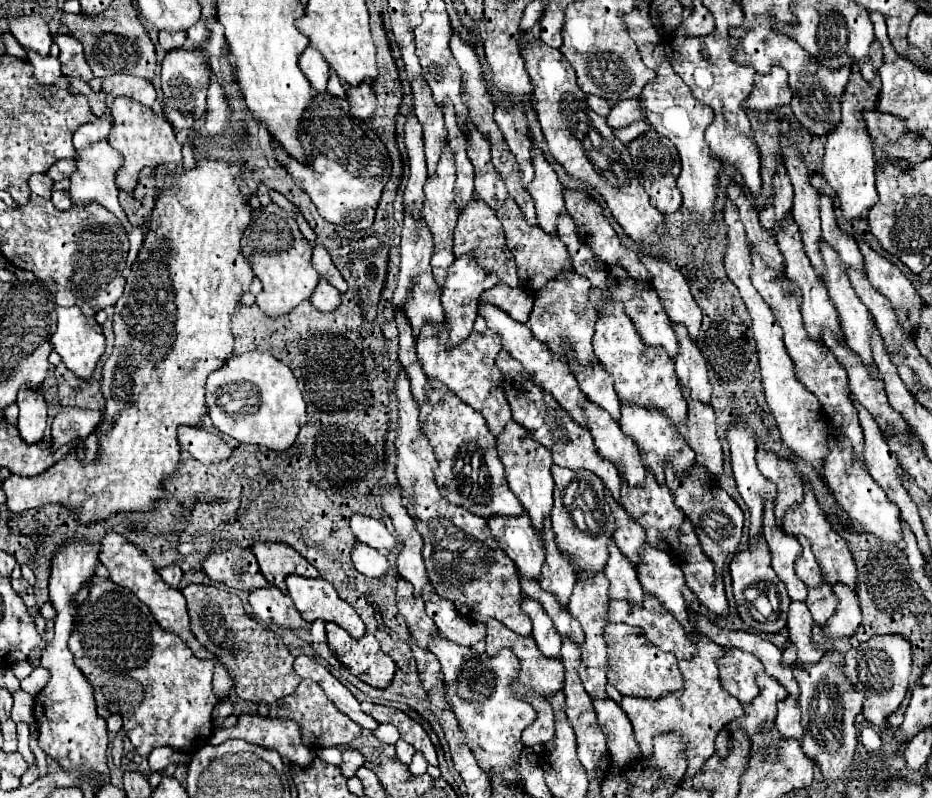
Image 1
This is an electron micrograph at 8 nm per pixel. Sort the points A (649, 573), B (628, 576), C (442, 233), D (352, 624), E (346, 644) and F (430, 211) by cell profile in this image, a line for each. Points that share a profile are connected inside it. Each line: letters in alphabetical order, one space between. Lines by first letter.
A
B
C F
D
E

